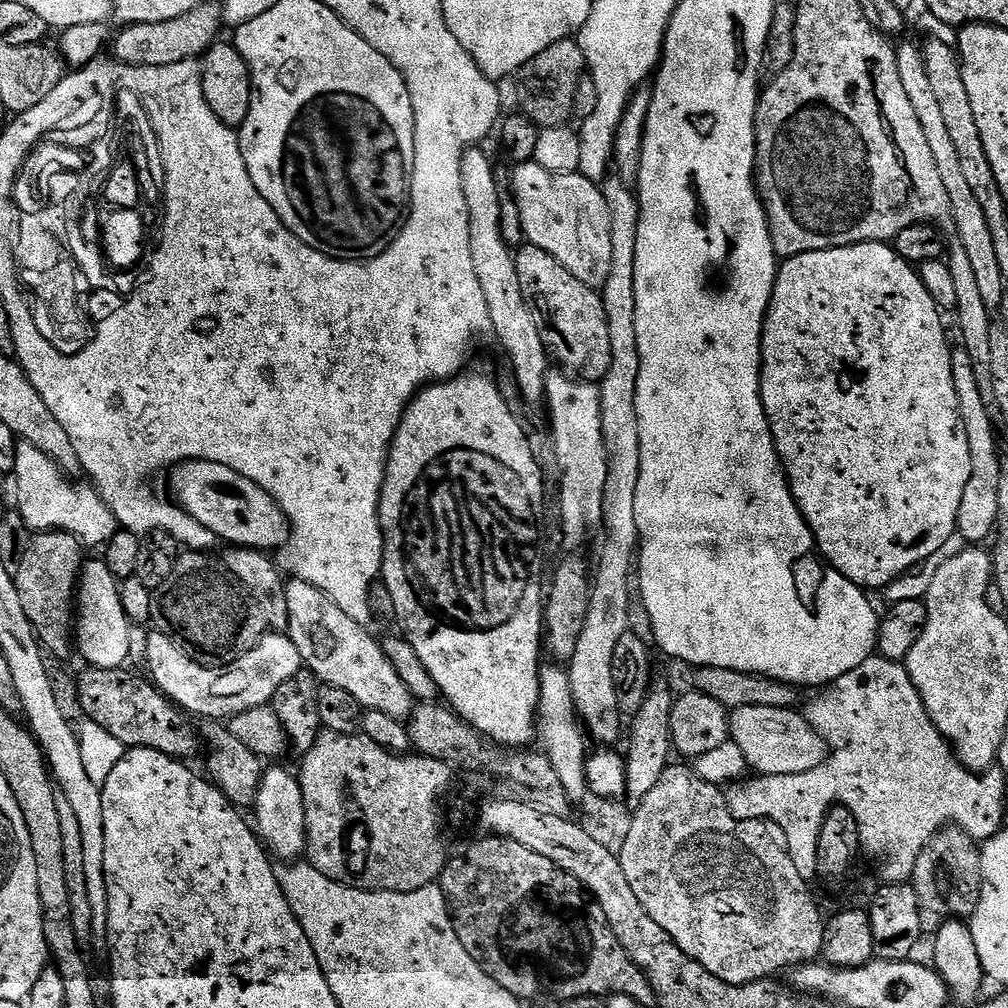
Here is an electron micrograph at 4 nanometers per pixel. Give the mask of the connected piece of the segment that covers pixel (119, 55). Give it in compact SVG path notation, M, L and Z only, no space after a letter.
M205 2L190 14L182 14L182 18L174 18L170 22L146 22L145 24L130 24L121 27L120 33L115 33L115 59L122 64L135 64L149 68L150 66L174 66L174 62L186 62L203 57L204 53L217 43L216 36L222 29L224 10L219 3Z

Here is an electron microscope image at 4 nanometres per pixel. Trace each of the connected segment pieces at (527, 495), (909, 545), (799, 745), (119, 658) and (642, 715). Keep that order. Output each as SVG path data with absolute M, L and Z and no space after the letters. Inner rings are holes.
M465 370L450 380L421 388L408 403L396 437L392 439L392 449L388 451L388 464L384 467L384 481L380 491L380 529L384 535L382 582L394 597L396 620L404 627L404 639L410 642L410 646L414 646L414 650L418 650L422 666L430 670L430 678L434 678L447 707L493 745L503 746L508 750L527 749L531 745L528 743L535 741L538 736L542 667L540 652L542 656L546 603L546 572L544 576L544 556L540 553L540 519L543 516L544 472L536 461L536 452L532 449L519 418L512 413L499 386L484 372Z
M884 242L875 244L851 244L845 248L831 248L830 250L814 250L806 254L787 257L779 265L774 282L772 297L768 303L768 313L764 319L764 333L760 343L760 397L764 403L764 413L768 415L768 421L772 427L772 437L776 443L776 452L780 455L780 463L784 466L784 475L788 477L788 486L792 490L792 496L796 505L800 507L800 513L804 515L804 521L808 524L812 536L816 539L819 555L831 567L837 568L847 580L854 582L865 590L871 588L884 588L892 584L903 572L911 570L915 564L931 558L935 552L940 552L948 544L951 536L957 535L956 523L958 522L958 506L962 506L962 494L966 494L966 482L970 482L970 442L966 438L966 426L962 422L962 414L958 406L958 394L954 390L954 374L952 373L953 349L948 348L948 336L944 333L944 324L940 321L941 309L936 307L934 298L926 294L926 286L922 286L919 271L913 265L908 264L897 254L896 249Z
M742 706L731 709L728 721L731 743L742 750L749 769L762 776L806 774L823 762L826 755L824 739L810 726L807 715L796 708Z
M100 558L85 559L74 605L74 644L84 655L85 665L123 669L129 663L129 623L128 615L122 610L120 584L114 574L110 574L110 566L106 566Z
M660 678L653 679L648 688L646 702L631 717L632 729L627 729L626 744L628 740L628 752L624 756L624 773L626 774L626 786L624 787L627 799L639 802L658 786L658 778L670 767L668 755L673 755L672 735L670 734L670 714L672 713L672 701L674 692L668 689L668 684Z

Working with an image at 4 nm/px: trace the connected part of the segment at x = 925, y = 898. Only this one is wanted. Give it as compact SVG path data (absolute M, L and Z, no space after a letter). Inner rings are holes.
M960 826L942 829L918 854L910 881L918 894L918 918L924 934L935 934L947 920L967 921L974 914L982 890L980 844L972 841L971 831Z

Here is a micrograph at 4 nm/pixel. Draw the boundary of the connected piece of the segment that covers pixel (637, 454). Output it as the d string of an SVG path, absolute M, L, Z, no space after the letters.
M612 174L603 181L606 210L610 210L610 278L606 278L600 292L602 302L606 306L606 323L610 326L610 370L606 370L604 379L599 381L600 409L602 410L602 438L606 442L606 486L604 487L604 518L602 528L608 533L604 536L604 545L600 548L600 565L594 568L594 583L592 586L592 601L586 614L586 626L582 626L582 638L578 638L578 650L574 650L574 658L567 661L570 690L574 694L576 714L580 717L587 735L597 740L600 746L616 746L621 743L622 728L620 720L622 713L618 706L618 694L614 694L614 650L618 647L618 638L630 630L628 624L628 575L633 575L634 561L638 556L640 535L638 522L634 522L634 493L638 490L638 470L642 466L642 446L638 438L638 370L640 355L638 354L638 326L636 325L636 291L634 290L634 249L638 247L638 214L640 201L637 193L630 187L627 179Z

